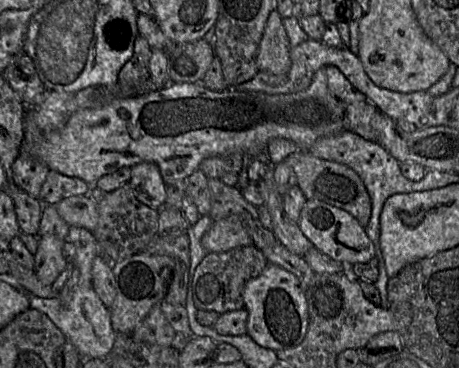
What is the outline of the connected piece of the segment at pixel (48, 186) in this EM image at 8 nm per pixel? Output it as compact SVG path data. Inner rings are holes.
M49 170L41 188L39 200L44 205L55 206L61 200L79 195L88 195L92 185L77 177Z

